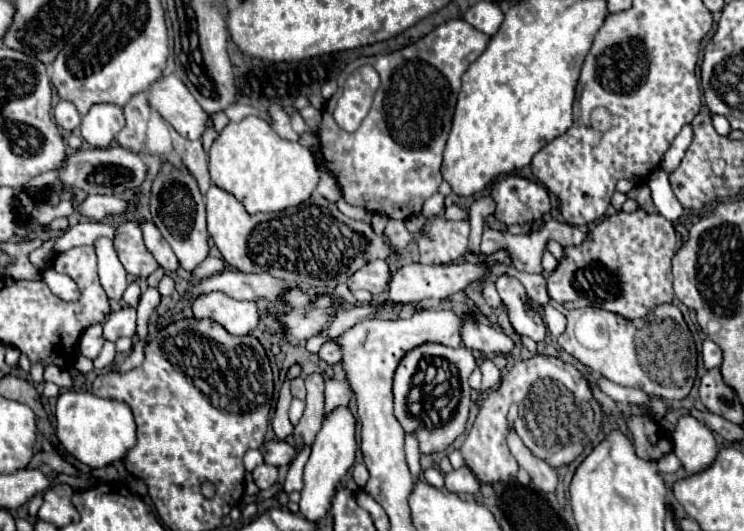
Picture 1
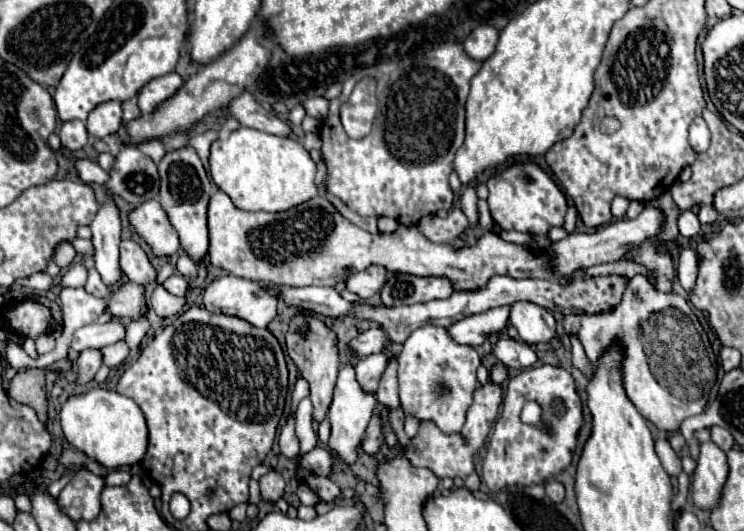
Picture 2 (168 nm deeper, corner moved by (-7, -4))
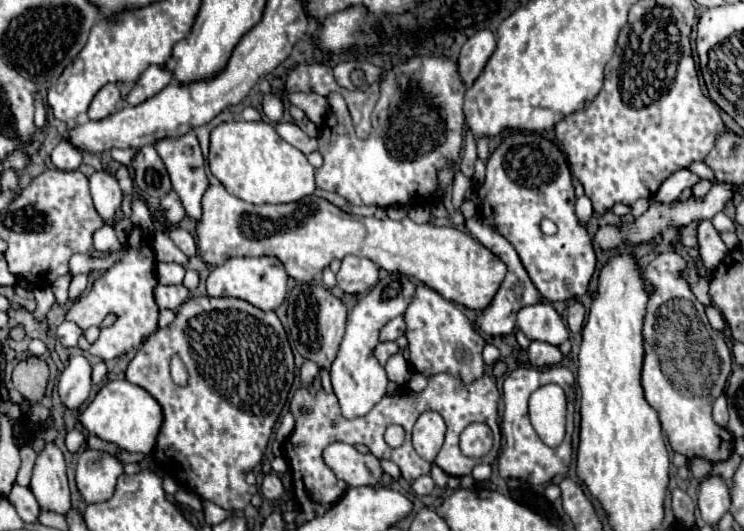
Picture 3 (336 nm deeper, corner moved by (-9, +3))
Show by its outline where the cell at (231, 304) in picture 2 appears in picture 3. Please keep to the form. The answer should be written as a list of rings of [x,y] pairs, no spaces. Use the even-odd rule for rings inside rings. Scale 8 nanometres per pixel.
[[[230,258],[226,264],[216,266],[208,280],[206,290],[212,298],[240,298],[250,302],[252,306],[268,312],[276,310],[286,299],[288,294],[288,274],[282,264],[274,258]]]

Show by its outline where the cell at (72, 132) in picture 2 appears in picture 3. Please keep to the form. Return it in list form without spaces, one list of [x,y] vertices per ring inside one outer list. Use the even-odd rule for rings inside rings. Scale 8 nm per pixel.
[[[62,138],[52,152],[52,162],[58,170],[76,170],[82,162],[82,150],[76,148],[68,138]]]

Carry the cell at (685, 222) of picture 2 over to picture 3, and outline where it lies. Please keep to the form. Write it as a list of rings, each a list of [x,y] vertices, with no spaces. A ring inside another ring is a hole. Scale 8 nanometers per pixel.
[[[702,220],[698,224],[698,244],[700,244],[700,258],[708,270],[706,278],[710,278],[710,272],[722,262],[722,256],[726,256],[728,248],[720,240],[720,236],[710,220]]]

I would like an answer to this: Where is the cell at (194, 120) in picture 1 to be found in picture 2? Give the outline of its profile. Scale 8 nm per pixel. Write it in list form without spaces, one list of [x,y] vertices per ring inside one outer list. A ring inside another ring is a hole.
[[[168,73],[164,77],[150,79],[138,93],[138,107],[142,115],[150,115],[162,101],[172,97],[182,87],[182,77],[178,73]]]

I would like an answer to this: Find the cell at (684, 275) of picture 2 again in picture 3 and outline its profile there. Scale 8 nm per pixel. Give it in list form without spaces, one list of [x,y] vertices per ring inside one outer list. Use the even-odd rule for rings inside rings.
[[[706,306],[706,316],[710,320],[710,326],[714,330],[724,330],[724,318],[722,314],[716,310],[716,306]]]

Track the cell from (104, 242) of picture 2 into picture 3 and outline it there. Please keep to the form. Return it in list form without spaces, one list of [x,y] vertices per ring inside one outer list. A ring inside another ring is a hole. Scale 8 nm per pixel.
[[[94,172],[90,176],[90,192],[94,198],[94,206],[98,214],[102,216],[104,224],[114,226],[116,212],[120,210],[122,204],[122,190],[116,182],[116,178],[108,172]]]

